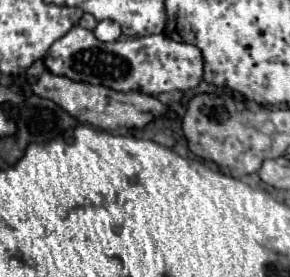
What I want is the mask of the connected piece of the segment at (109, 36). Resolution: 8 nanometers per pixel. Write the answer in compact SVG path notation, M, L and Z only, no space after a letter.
M102 20L102 42L114 42L122 36L122 28L118 22Z

